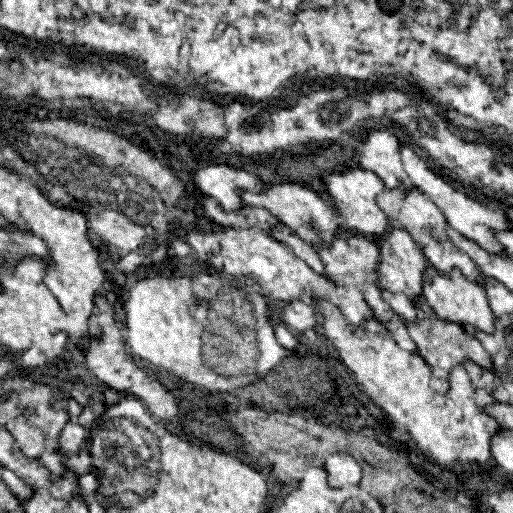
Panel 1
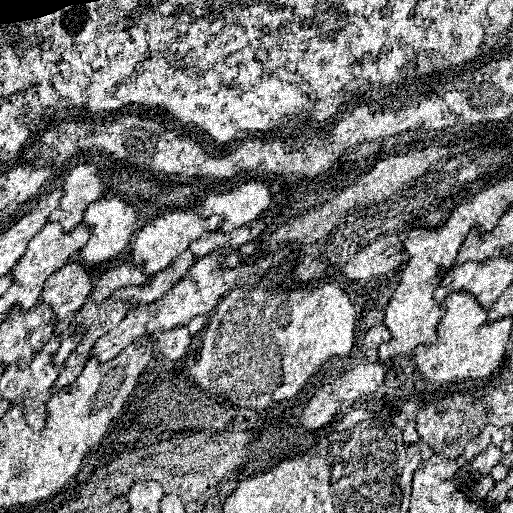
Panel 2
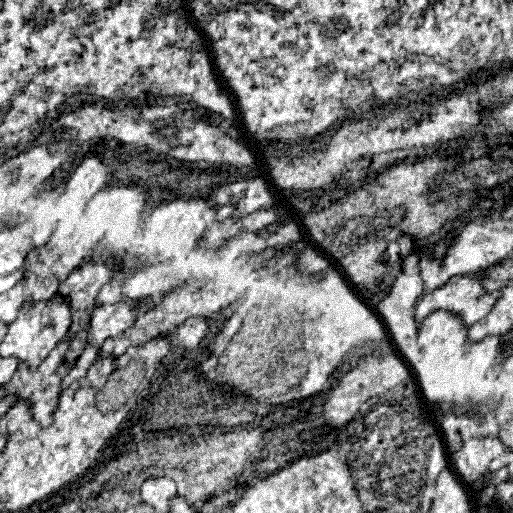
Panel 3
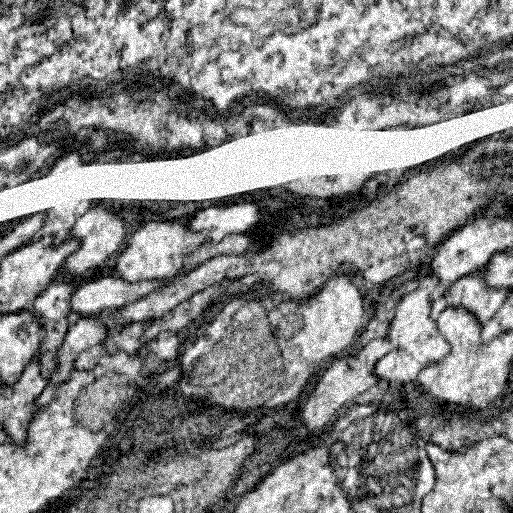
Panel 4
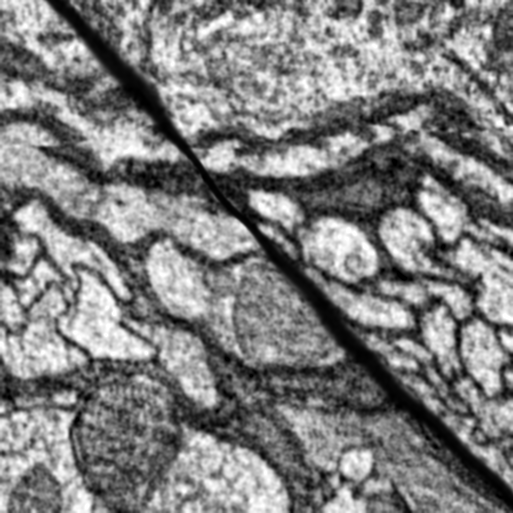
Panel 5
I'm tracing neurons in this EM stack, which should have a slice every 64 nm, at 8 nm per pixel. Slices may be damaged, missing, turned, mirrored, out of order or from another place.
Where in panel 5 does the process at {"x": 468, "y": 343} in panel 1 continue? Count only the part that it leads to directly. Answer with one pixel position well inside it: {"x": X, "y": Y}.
{"x": 499, "y": 417}

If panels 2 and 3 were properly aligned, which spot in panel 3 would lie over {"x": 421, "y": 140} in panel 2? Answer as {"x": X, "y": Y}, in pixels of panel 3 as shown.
{"x": 421, "y": 147}

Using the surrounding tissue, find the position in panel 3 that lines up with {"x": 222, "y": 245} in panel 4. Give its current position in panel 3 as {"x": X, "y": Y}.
{"x": 230, "y": 227}

